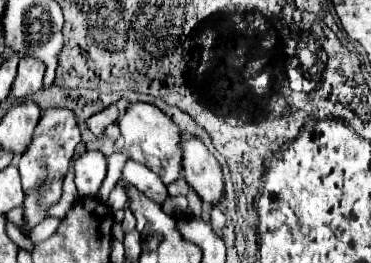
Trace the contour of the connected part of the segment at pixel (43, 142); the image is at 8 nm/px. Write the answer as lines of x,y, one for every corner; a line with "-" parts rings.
49,108
43,112
33,140
27,146
25,154
19,158
19,172
21,172
21,182
23,182
23,190
25,190
25,230
23,234
29,236
29,230
39,224
43,218
47,218
47,208
53,206
55,202
59,202
61,198
61,186
63,186
63,178
69,170
69,162
73,158
75,146
81,142
81,132
77,126
77,120
73,116
71,110
67,108

